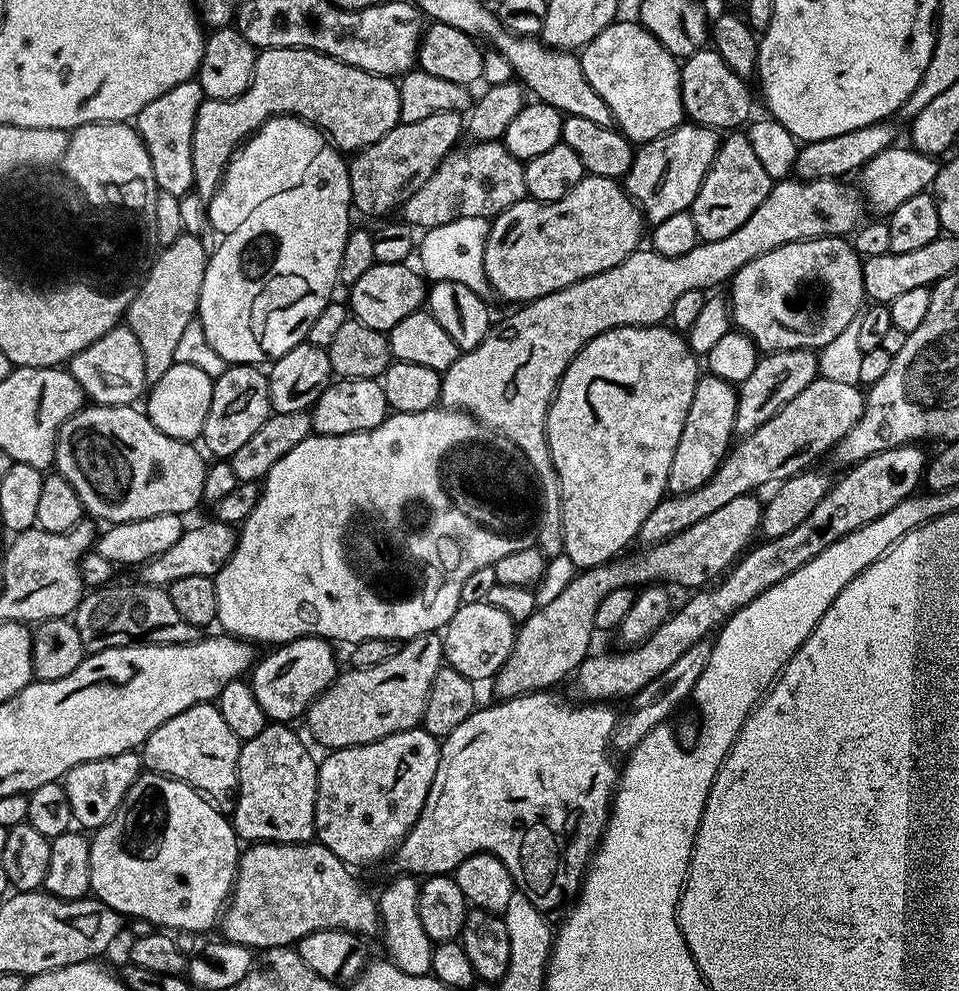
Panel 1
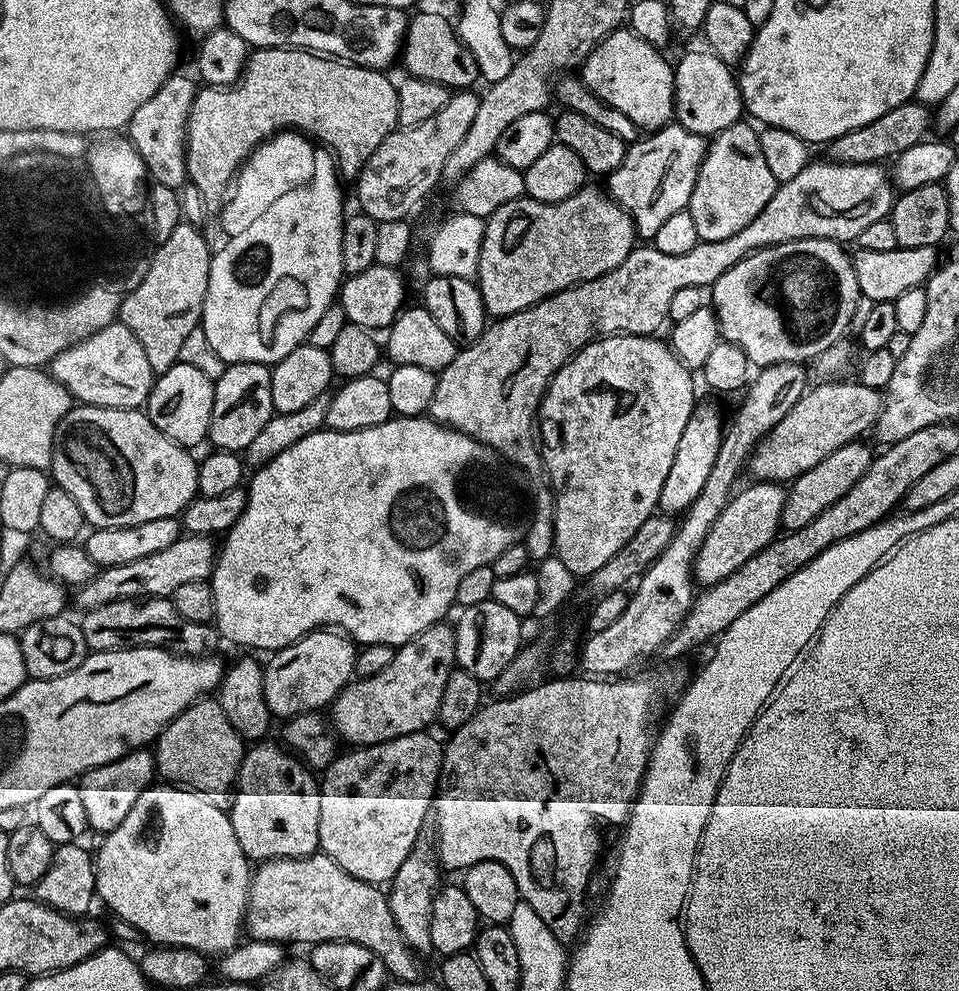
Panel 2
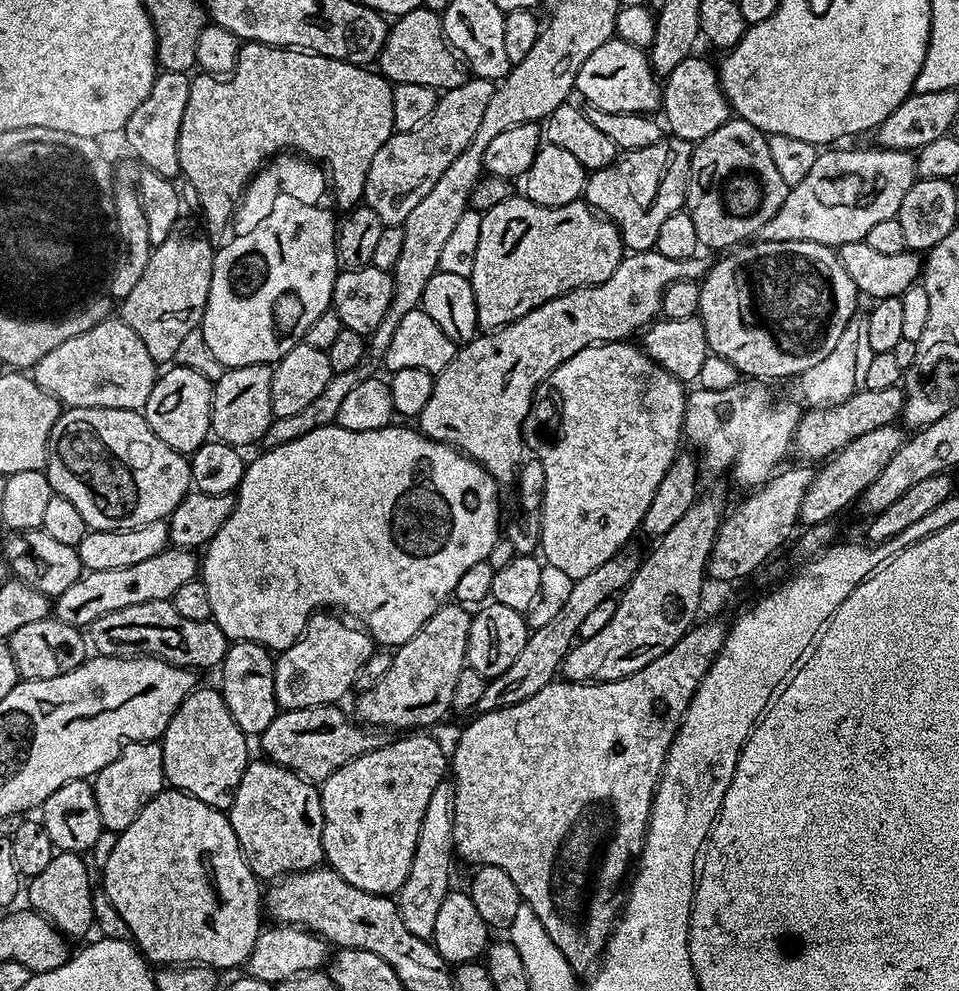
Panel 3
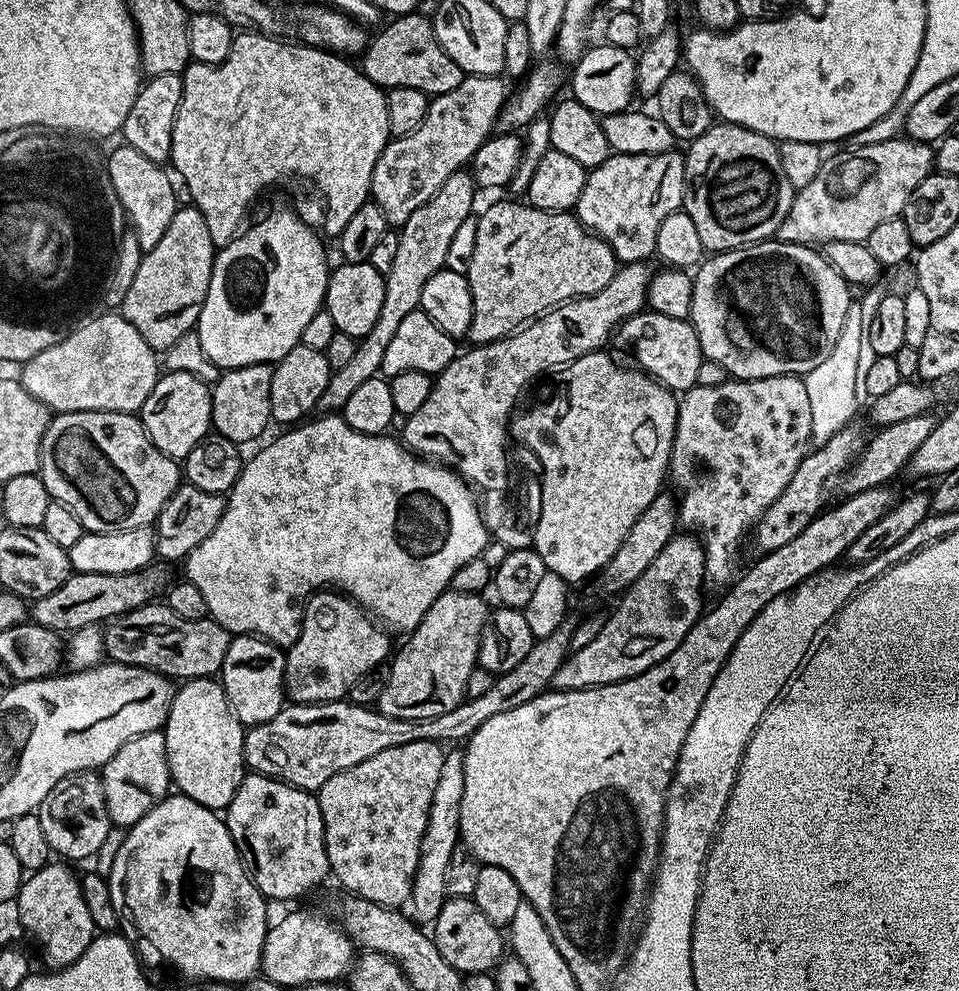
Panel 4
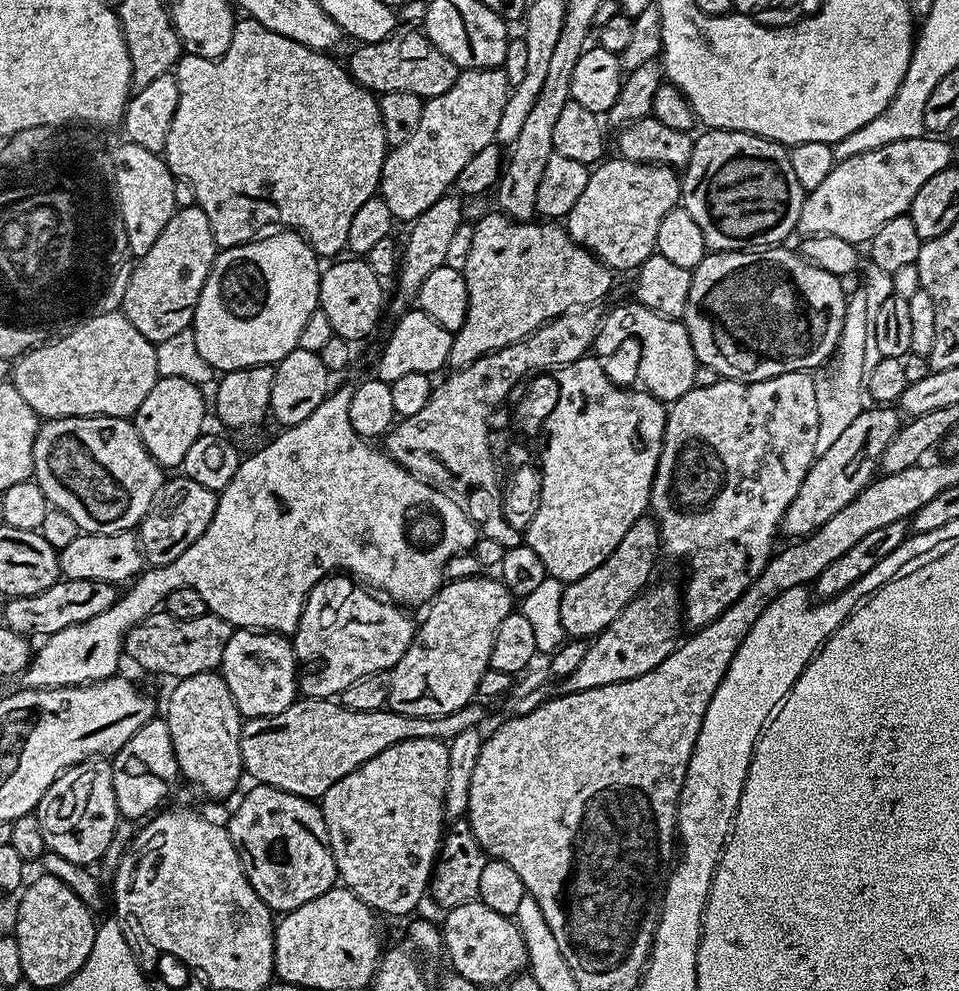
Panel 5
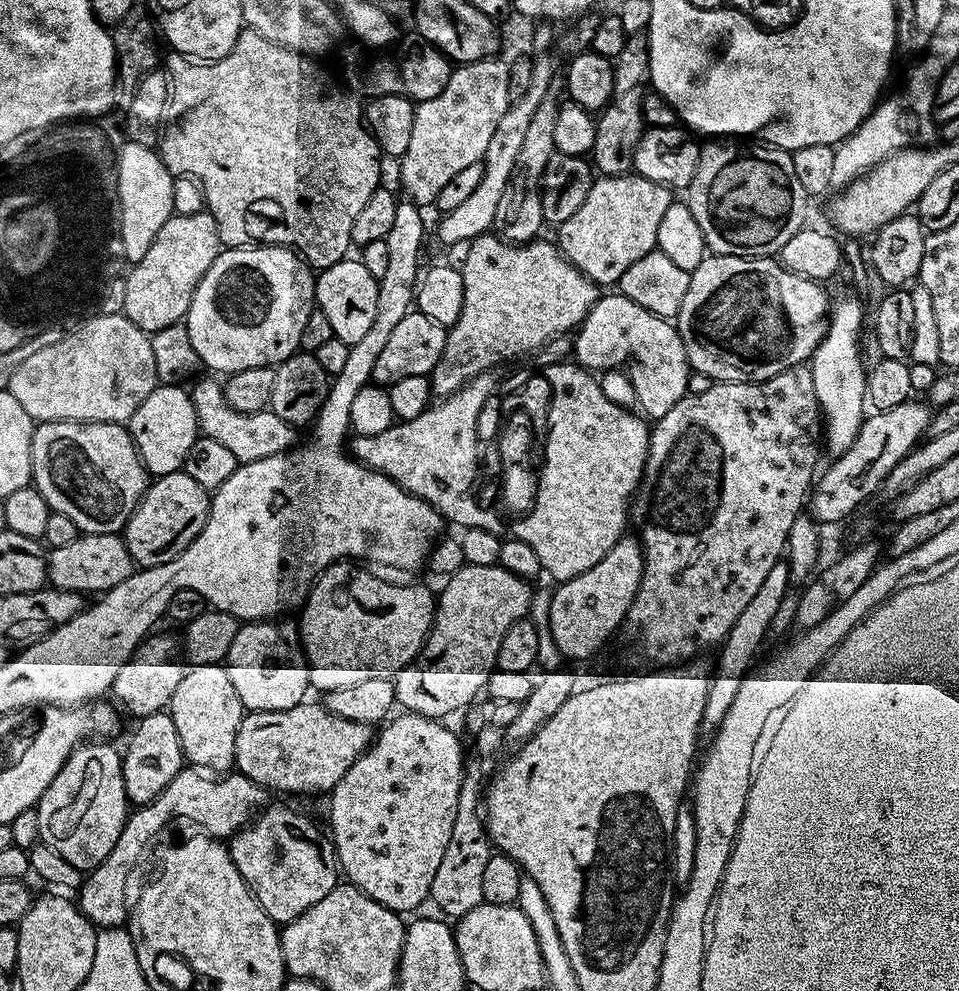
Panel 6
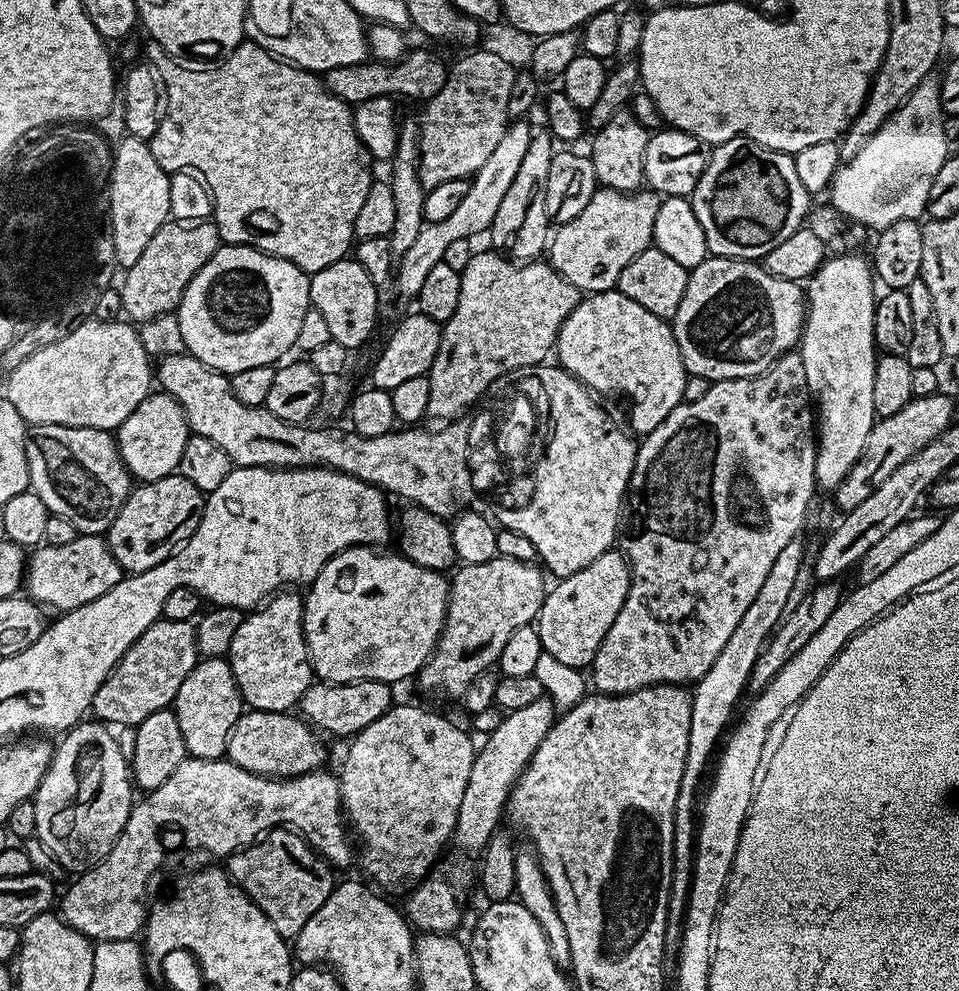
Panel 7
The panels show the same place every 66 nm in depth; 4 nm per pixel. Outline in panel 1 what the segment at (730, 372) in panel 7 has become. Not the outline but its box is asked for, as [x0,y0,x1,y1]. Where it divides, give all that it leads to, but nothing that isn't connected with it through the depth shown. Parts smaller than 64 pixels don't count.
[730,236,865,354]

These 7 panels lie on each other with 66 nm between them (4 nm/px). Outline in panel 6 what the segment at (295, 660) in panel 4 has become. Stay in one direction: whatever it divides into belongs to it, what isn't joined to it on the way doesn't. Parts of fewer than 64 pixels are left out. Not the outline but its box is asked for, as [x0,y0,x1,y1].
[298,562,436,694]

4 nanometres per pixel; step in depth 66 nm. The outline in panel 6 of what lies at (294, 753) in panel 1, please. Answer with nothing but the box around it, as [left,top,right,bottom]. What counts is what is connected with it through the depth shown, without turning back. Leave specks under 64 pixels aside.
[228,807,338,926]

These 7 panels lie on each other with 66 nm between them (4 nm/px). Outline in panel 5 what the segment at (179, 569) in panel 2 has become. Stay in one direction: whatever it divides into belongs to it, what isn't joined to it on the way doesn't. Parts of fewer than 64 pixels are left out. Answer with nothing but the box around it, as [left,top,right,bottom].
[2,579,118,638]

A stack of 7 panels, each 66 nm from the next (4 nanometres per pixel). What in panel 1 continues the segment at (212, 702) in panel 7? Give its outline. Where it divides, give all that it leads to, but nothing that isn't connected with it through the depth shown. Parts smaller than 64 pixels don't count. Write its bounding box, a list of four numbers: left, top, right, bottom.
[142,703,241,798]

